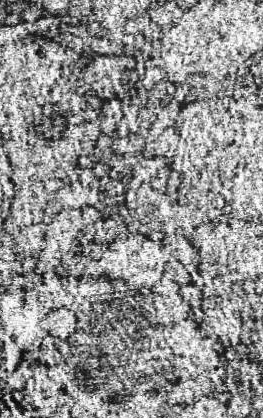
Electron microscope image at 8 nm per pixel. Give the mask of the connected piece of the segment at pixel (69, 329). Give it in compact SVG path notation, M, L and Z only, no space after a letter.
M64 307L54 309L46 317L46 329L54 339L68 339L76 329L76 313Z

